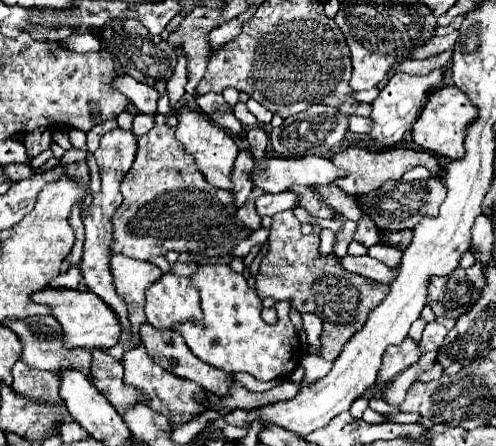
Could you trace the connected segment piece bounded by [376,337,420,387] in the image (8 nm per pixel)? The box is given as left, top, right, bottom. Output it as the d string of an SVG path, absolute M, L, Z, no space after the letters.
M408 337L400 345L390 345L382 357L382 369L378 371L378 385L388 385L398 373L408 369L420 359L420 347Z

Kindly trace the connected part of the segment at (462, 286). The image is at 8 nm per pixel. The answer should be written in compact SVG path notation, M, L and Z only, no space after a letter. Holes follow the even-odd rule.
M462 267L454 269L448 277L432 277L428 285L428 299L426 303L432 307L436 315L446 317L460 317L464 315L472 303L480 297L480 289L476 289L468 279ZM442 303L464 303L458 307L444 307Z

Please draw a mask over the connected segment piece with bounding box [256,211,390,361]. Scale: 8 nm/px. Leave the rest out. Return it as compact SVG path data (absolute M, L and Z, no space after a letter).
M292 211L276 213L272 217L268 237L270 249L262 259L260 271L256 275L256 293L260 299L290 299L300 313L316 313L322 319L320 357L324 357L326 361L334 361L342 345L354 333L358 333L358 329L362 329L368 313L384 301L390 287L366 277L358 277L354 273L346 273L346 269L342 269L334 255L322 257L318 253L318 235L302 235L300 225L302 223L294 217Z

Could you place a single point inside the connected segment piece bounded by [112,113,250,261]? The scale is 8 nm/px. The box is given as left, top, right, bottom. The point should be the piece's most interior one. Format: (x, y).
(168, 206)

